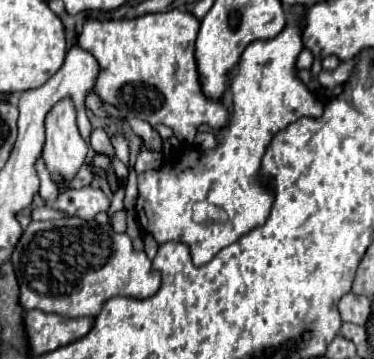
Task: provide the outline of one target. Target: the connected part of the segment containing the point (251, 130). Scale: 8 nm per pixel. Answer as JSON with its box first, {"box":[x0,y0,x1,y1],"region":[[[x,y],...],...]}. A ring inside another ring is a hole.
{"box":[135,20,321,264],"region":[[[303,20],[287,24],[273,40],[251,42],[237,64],[229,90],[233,98],[231,124],[221,128],[215,138],[217,146],[211,150],[197,150],[183,144],[163,166],[145,170],[137,176],[139,196],[135,214],[145,232],[151,232],[159,244],[167,240],[181,240],[189,244],[193,264],[207,264],[219,250],[239,240],[243,234],[261,226],[271,210],[273,192],[259,182],[261,158],[271,138],[287,128],[287,124],[303,116],[321,116],[321,100],[297,78],[297,56],[303,46]],[[197,190],[205,190],[203,200],[225,210],[227,220],[195,222],[191,206],[197,202]]]}

